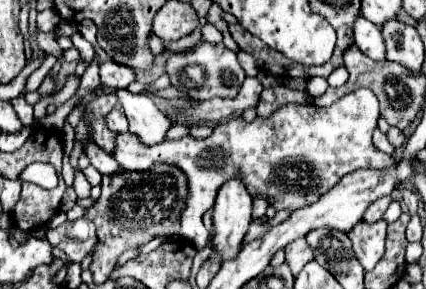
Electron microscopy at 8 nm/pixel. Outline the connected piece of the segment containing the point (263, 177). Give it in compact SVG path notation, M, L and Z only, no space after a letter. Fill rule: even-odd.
M360 88L352 94L342 96L336 104L332 104L328 108L314 108L310 104L286 104L286 106L278 108L270 118L256 118L250 124L244 122L242 118L230 118L230 120L218 124L216 130L202 140L186 136L180 140L166 140L160 146L148 148L148 146L140 146L140 142L136 142L136 138L132 138L132 134L128 134L128 132L118 134L120 142L116 146L114 158L120 162L120 166L124 166L130 172L146 172L154 164L170 164L186 174L188 198L186 198L186 206L182 210L180 236L186 238L188 242L192 242L196 250L202 250L208 244L208 234L204 232L202 216L206 210L210 210L214 206L220 186L238 174L242 176L242 182L252 198L254 196L266 198L276 208L276 212L280 212L280 210L294 212L298 208L318 202L322 194L326 194L330 188L334 188L342 180L342 176L346 176L350 172L356 172L362 168L374 168L374 170L392 168L396 164L394 156L376 150L372 144L372 132L374 132L376 124L378 124L376 96L368 88Z

